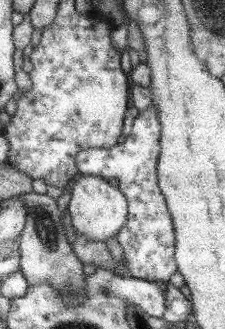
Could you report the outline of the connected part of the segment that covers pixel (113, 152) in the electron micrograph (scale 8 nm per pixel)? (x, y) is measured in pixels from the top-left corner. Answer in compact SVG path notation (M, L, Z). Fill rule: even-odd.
M154 104L139 112L133 122L132 133L122 144L110 149L88 148L78 154L77 167L83 175L97 175L104 179L116 177L118 186L129 202L129 217L118 233L126 259L124 269L128 275L146 281L168 283L170 275L177 271L177 233L170 215L168 201L161 190L157 171L161 155L160 112Z

